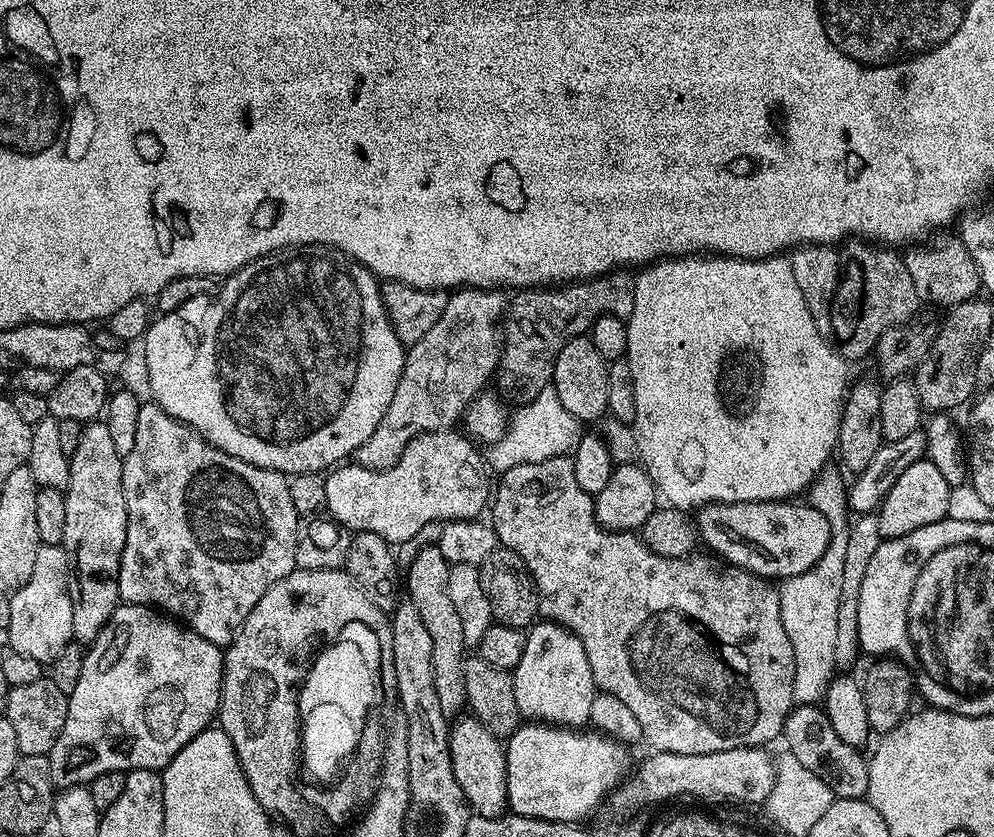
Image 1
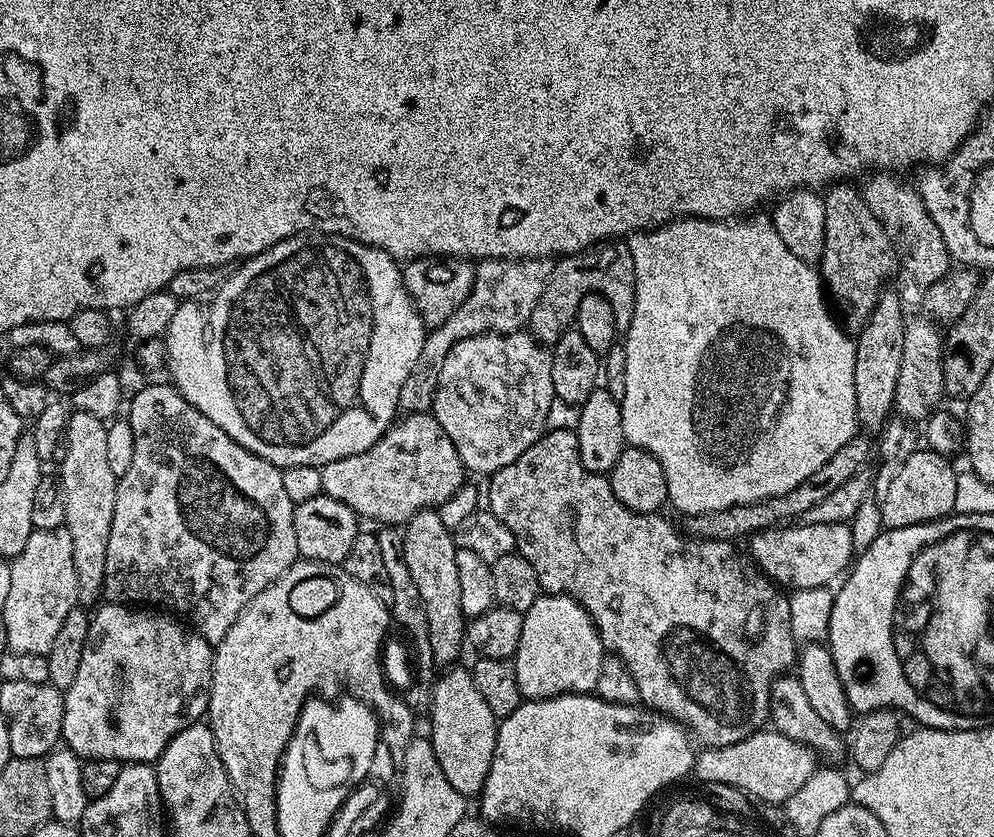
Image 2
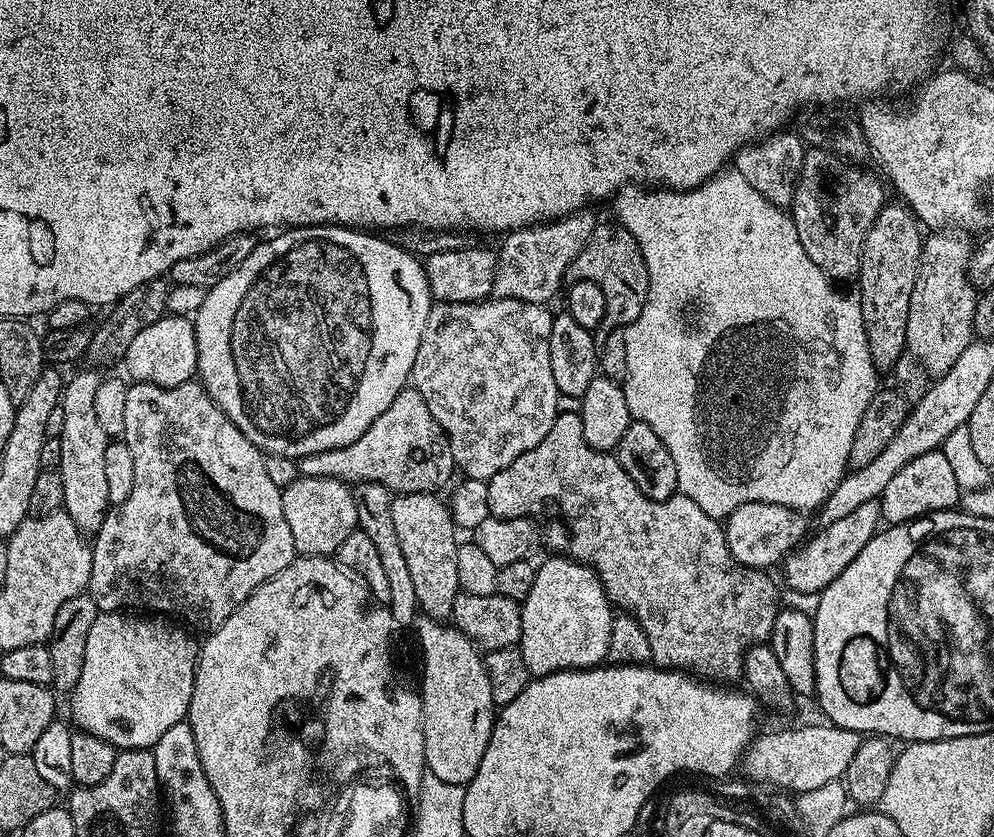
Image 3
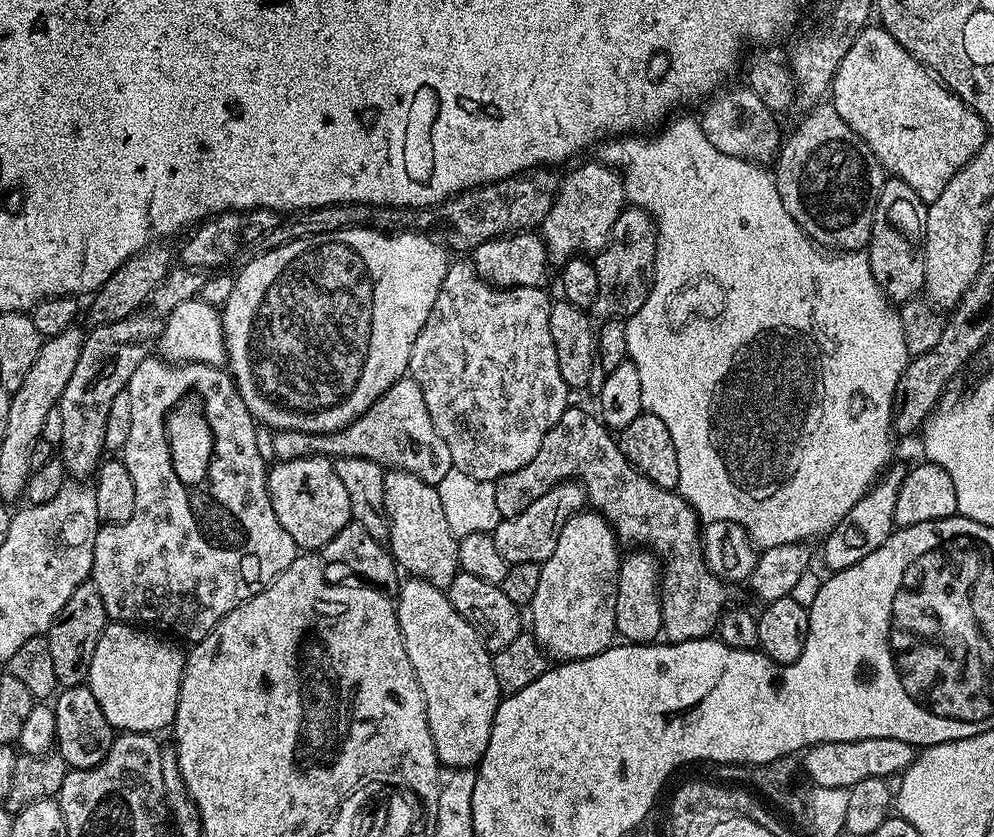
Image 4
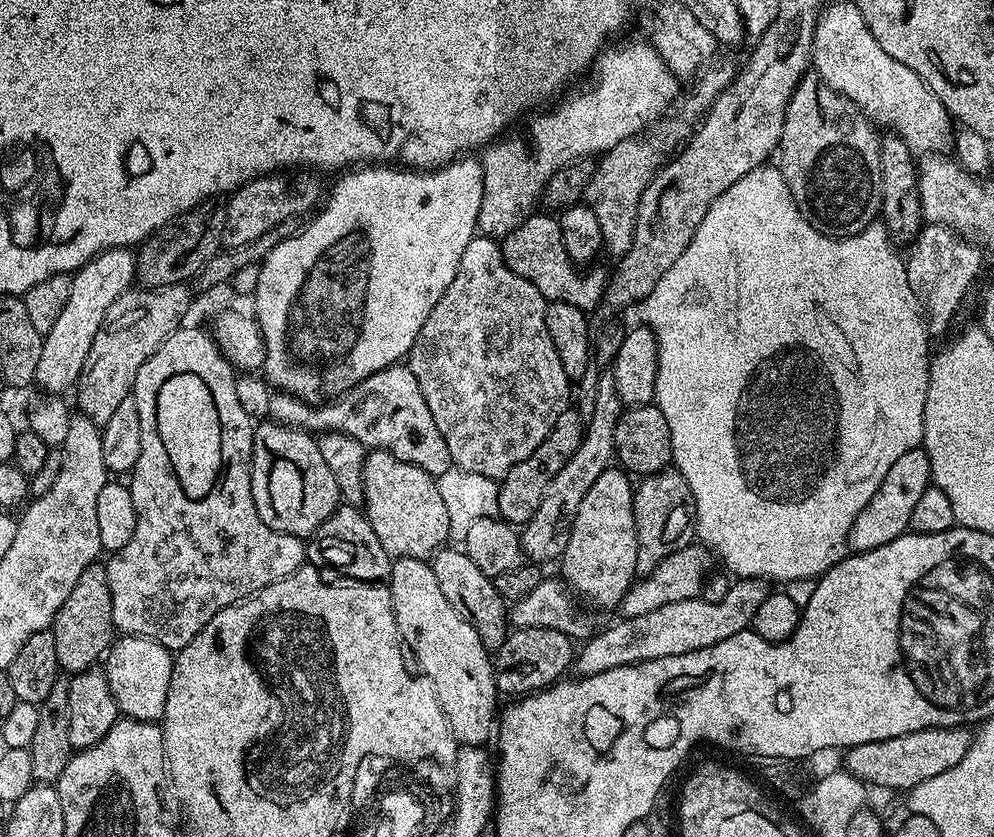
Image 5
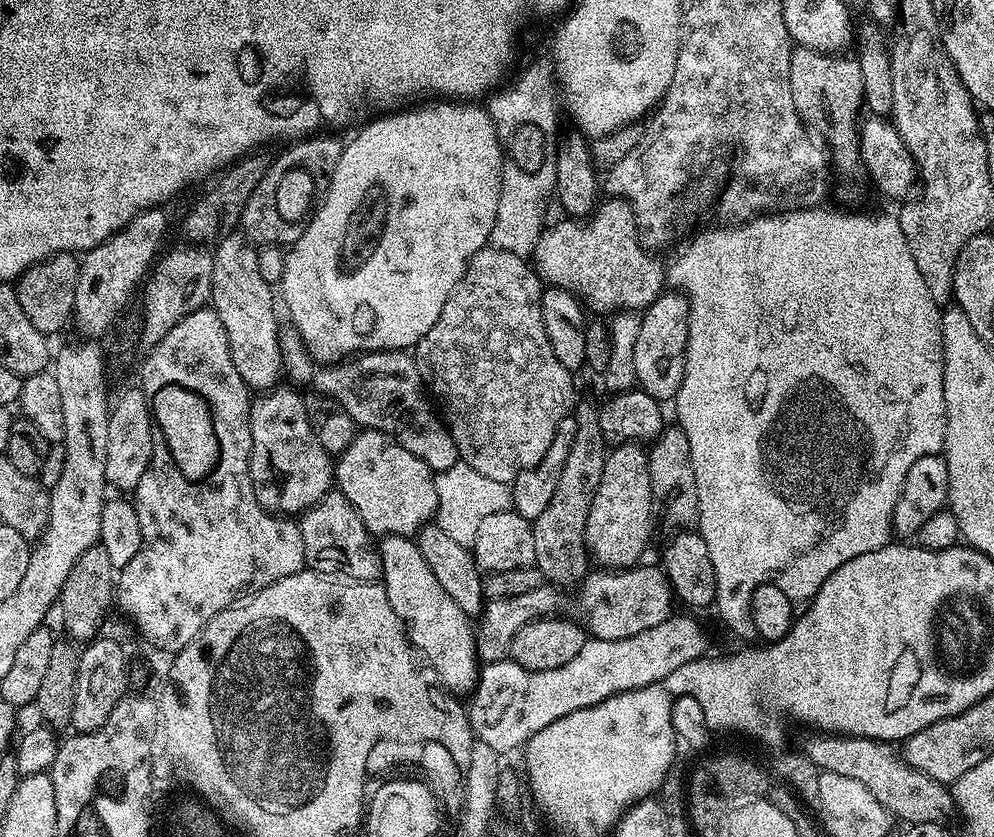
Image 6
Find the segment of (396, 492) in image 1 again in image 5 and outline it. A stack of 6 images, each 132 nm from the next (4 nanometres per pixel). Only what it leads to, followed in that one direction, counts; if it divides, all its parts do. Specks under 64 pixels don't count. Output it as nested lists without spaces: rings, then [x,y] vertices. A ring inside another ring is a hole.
[[[404,362],[370,374],[370,378],[358,382],[343,396],[323,404],[307,404],[286,392],[273,391],[268,416],[277,424],[313,434],[350,434],[350,438],[358,438],[365,448],[386,450],[394,454],[394,458],[402,458],[402,462],[410,462],[437,478],[453,467],[450,450],[446,450],[446,438],[438,434],[434,414],[430,414],[430,406],[426,406],[426,398],[422,398],[422,390],[418,390],[418,378],[414,378]]]

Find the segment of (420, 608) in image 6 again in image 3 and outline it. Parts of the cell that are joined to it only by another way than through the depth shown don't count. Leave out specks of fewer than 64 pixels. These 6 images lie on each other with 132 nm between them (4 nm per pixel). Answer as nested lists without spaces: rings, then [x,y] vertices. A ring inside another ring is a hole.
[[[420,618],[415,621],[416,636],[420,639],[420,652],[424,655],[424,685],[418,688],[420,700],[422,702],[422,738],[424,739],[424,767],[427,771],[434,774],[434,778],[442,778],[442,782],[450,782],[451,784],[467,785],[474,778],[474,774],[478,774],[478,766],[482,763],[482,754],[486,754],[486,746],[490,742],[490,734],[492,727],[496,724],[498,715],[498,706],[494,702],[494,698],[490,694],[490,678],[486,674],[486,666],[481,649],[473,644],[470,638],[466,638],[466,634],[462,634],[451,623],[432,620],[429,618]]]

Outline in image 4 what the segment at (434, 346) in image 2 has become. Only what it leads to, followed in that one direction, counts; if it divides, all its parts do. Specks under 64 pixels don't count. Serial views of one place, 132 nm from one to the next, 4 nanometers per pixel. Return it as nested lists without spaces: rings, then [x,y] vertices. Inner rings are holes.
[[[591,163],[574,169],[568,177],[565,175],[561,179],[556,201],[550,206],[542,225],[549,261],[563,262],[571,256],[595,254],[607,248],[614,222],[618,222],[626,207],[623,175],[615,167]]]

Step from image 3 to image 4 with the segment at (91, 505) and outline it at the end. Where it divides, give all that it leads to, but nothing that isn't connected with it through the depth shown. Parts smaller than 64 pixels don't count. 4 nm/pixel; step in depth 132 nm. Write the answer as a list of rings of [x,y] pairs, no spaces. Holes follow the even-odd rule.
[[[141,310],[134,316],[127,316],[118,322],[101,324],[93,327],[85,335],[84,345],[78,354],[78,366],[74,366],[74,375],[66,382],[66,390],[62,390],[62,398],[58,405],[62,414],[62,442],[58,445],[59,459],[64,462],[64,469],[69,477],[88,478],[95,473],[102,463],[106,449],[106,418],[110,414],[110,402],[118,398],[120,392],[127,389],[130,374],[138,370],[142,361],[149,359],[157,347],[157,340],[163,332],[164,320],[159,315],[147,316],[147,311]]]

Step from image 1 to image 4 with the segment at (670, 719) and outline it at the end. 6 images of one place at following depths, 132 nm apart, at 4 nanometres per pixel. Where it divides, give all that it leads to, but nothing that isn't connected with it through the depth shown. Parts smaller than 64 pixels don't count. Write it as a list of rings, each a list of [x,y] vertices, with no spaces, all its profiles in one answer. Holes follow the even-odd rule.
[[[567,408],[567,410],[562,414],[562,418],[558,418],[558,422],[555,426],[548,431],[546,438],[542,438],[542,446],[538,450],[538,454],[534,454],[534,458],[530,458],[530,462],[526,462],[526,466],[522,466],[518,470],[514,470],[505,476],[499,476],[499,478],[495,480],[494,483],[496,486],[496,497],[498,498],[498,510],[500,511],[501,517],[512,517],[514,515],[522,514],[522,512],[526,510],[532,502],[538,498],[542,498],[542,494],[546,494],[546,490],[555,488],[557,484],[562,484],[565,480],[571,480],[573,478],[583,484],[584,495],[587,503],[591,505],[595,511],[599,512],[601,516],[608,519],[608,524],[616,531],[616,535],[621,545],[632,544],[628,546],[639,546],[641,549],[651,550],[656,553],[662,565],[662,571],[660,574],[660,606],[662,622],[664,623],[664,627],[662,629],[663,635],[674,644],[682,642],[683,640],[703,640],[711,637],[713,633],[717,631],[720,622],[720,615],[723,614],[725,608],[729,607],[729,585],[725,583],[725,581],[716,577],[715,574],[706,566],[706,558],[704,557],[704,541],[702,539],[702,521],[700,517],[697,516],[695,510],[687,504],[679,491],[671,488],[663,488],[662,486],[654,486],[654,482],[650,482],[650,478],[646,478],[641,472],[639,472],[626,458],[626,454],[619,446],[617,437],[613,435],[609,429],[605,428],[599,419],[591,417],[590,414],[586,414],[583,410]]]

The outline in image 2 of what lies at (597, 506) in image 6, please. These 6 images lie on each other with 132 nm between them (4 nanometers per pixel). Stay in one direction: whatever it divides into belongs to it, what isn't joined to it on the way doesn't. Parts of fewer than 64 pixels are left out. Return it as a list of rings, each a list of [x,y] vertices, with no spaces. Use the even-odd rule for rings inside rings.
[[[541,594],[523,613],[522,638],[514,657],[521,697],[545,700],[571,692],[595,693],[606,649],[586,609],[573,596]]]

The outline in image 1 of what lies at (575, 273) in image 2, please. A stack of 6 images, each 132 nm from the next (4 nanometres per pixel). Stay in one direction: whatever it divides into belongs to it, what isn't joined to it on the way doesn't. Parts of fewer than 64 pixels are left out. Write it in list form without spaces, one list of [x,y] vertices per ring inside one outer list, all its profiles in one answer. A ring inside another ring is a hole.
[[[613,270],[591,280],[565,282],[559,286],[537,286],[515,293],[516,305],[507,309],[502,321],[502,347],[498,381],[504,388],[513,388],[522,398],[536,396],[551,384],[558,350],[570,338],[585,335],[600,316],[617,316],[625,322],[634,314],[633,273]]]

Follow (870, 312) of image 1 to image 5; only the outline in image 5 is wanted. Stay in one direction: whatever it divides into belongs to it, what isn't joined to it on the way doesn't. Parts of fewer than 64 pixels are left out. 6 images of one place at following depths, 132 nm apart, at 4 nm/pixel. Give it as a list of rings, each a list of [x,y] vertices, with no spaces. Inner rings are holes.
[[[809,74],[800,81],[788,103],[778,149],[778,167],[790,186],[790,194],[800,213],[822,234],[856,236],[866,226],[877,223],[882,212],[882,166],[877,129],[850,98],[834,91],[819,76]]]

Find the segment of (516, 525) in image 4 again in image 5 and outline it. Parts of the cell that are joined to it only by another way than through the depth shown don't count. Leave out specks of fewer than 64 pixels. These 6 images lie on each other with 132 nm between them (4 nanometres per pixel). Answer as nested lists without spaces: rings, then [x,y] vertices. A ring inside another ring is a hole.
[[[611,370],[601,371],[598,382],[598,394],[594,398],[594,414],[586,417],[584,443],[578,446],[576,453],[554,474],[552,481],[546,486],[546,494],[542,502],[538,502],[538,510],[527,521],[521,531],[520,544],[523,546],[525,559],[531,563],[544,560],[559,561],[566,550],[566,542],[570,538],[570,530],[574,522],[574,514],[578,510],[578,502],[586,498],[586,490],[594,486],[598,474],[602,474],[613,463],[614,430],[616,421],[622,415],[622,405],[618,398],[618,390],[614,390],[614,374]]]

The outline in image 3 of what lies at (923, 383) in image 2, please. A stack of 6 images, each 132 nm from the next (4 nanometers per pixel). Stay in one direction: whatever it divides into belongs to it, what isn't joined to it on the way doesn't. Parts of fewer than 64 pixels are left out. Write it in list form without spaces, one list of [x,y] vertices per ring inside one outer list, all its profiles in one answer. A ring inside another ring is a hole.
[[[936,230],[923,241],[920,265],[914,278],[914,291],[910,294],[910,314],[906,314],[907,351],[922,362],[929,377],[946,375],[950,366],[974,339],[974,310],[978,299],[977,289],[968,278],[968,260],[974,244],[967,235],[956,230]]]

